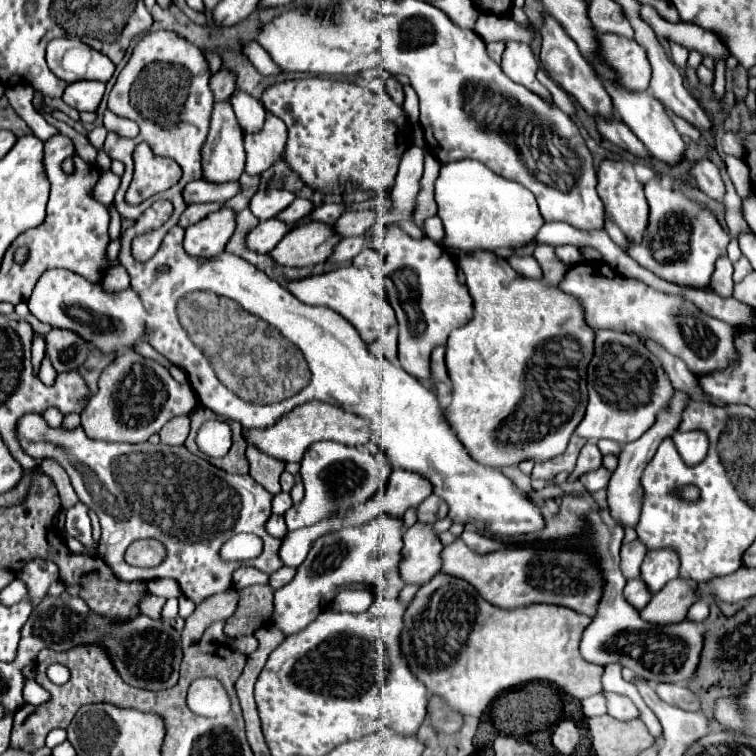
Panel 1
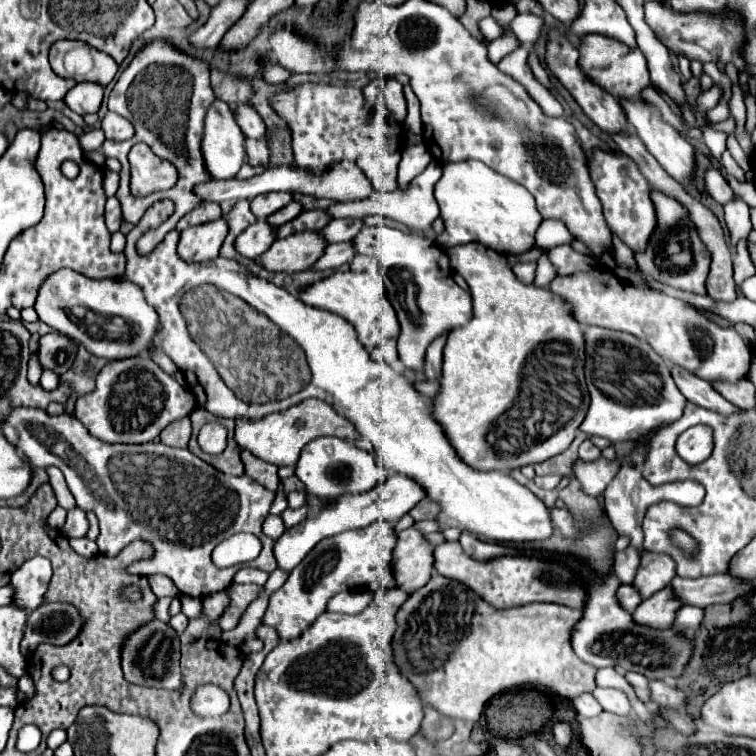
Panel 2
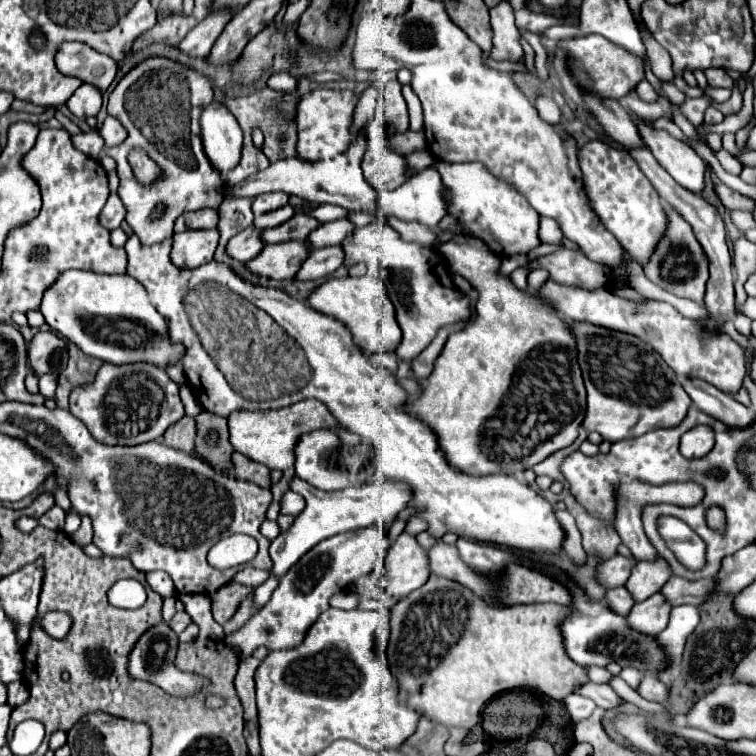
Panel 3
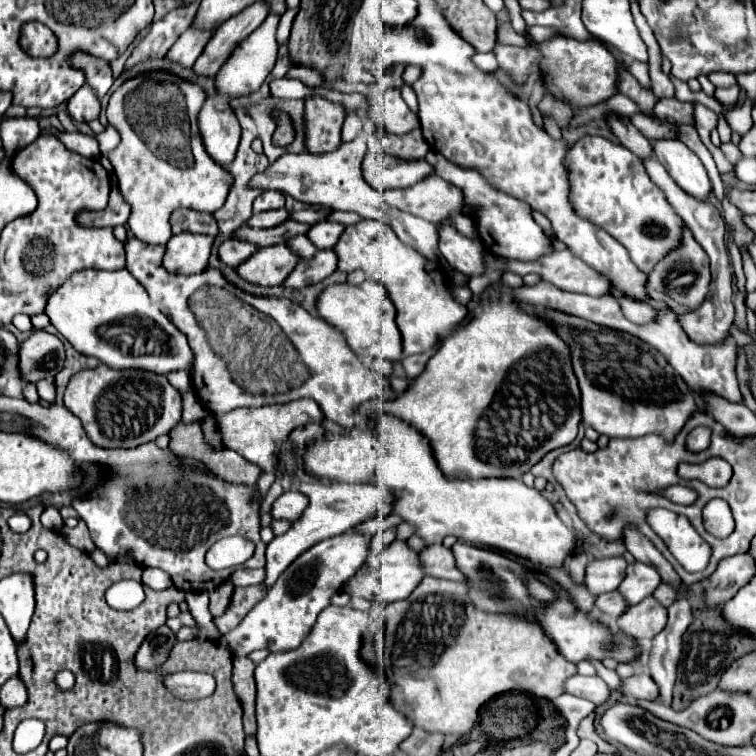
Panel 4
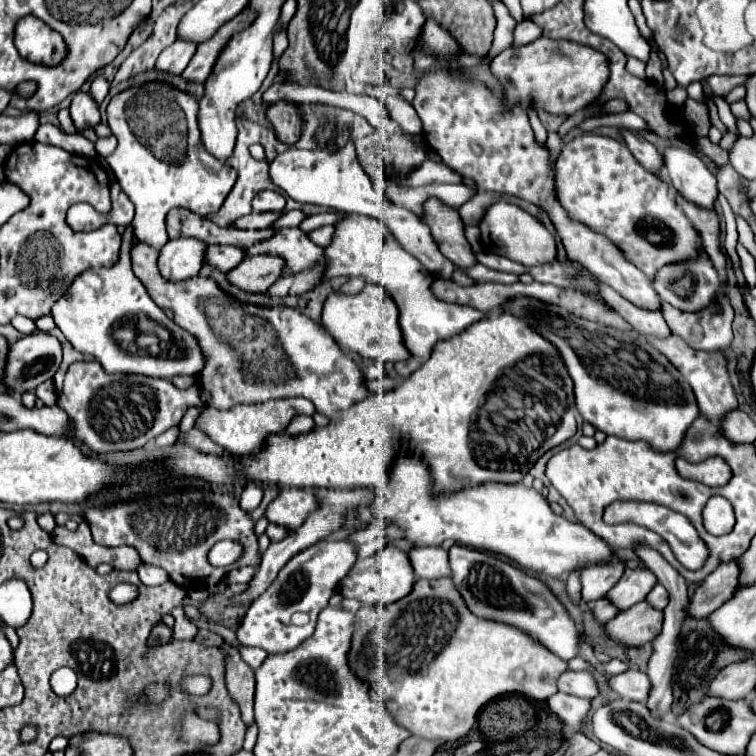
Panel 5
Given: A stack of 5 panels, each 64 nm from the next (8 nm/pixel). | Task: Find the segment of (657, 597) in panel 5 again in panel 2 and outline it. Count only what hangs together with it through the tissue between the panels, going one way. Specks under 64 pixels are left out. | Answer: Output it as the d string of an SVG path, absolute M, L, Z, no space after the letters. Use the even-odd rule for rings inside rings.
M716 574L708 578L696 578L696 580L676 576L670 582L670 586L672 586L674 596L682 604L706 608L708 604L732 602L734 598L744 596L754 586L754 582L740 582L740 580L730 578L728 574Z

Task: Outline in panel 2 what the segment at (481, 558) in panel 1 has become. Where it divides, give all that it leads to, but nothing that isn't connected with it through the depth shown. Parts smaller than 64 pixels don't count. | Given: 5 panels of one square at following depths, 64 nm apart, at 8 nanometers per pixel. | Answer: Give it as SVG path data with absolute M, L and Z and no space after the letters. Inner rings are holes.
M444 542L434 548L434 570L440 576L466 584L494 608L514 608L530 602L556 602L568 608L582 610L586 600L584 588L564 566L554 562L544 562L540 558L502 556L490 562L478 562L466 556L458 542Z

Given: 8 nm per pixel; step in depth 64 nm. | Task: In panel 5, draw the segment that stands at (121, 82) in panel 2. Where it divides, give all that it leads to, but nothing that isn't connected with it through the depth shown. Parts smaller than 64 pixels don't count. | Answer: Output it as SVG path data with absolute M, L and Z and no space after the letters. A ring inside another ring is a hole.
M146 84L116 94L106 108L106 116L112 134L118 138L118 146L106 162L136 208L132 220L136 238L160 250L168 242L164 238L166 214L172 208L188 208L198 216L218 212L238 174L204 150L198 134L198 100L194 96L164 84Z

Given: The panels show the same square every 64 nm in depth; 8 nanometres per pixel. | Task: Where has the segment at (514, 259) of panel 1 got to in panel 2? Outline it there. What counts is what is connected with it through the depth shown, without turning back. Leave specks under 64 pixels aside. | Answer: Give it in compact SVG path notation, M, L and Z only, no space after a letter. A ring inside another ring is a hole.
M524 262L514 266L514 274L518 276L518 280L522 280L522 284L530 284L534 280L534 270L536 270L536 262Z

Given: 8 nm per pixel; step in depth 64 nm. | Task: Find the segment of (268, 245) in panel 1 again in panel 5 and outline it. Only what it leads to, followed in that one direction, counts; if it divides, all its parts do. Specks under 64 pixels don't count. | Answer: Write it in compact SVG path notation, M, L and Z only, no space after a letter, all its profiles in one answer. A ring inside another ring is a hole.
M208 246L204 262L220 272L228 272L244 260L244 248L236 246Z

